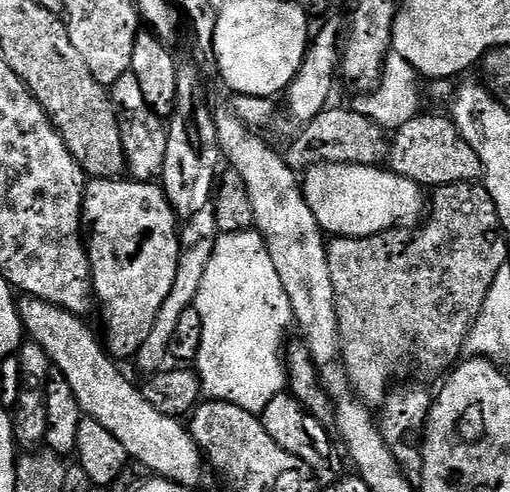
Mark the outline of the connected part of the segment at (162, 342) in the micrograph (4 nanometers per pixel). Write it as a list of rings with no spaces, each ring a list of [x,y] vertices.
[[[213,206],[200,209],[196,217],[185,220],[180,227],[180,242],[182,252],[178,254],[178,272],[176,281],[172,281],[172,293],[164,300],[164,305],[160,305],[160,313],[156,313],[156,325],[152,325],[152,333],[140,345],[136,356],[136,364],[145,373],[161,371],[167,366],[170,359],[170,346],[172,345],[172,333],[176,330],[180,313],[184,309],[194,306],[196,293],[200,293],[200,281],[204,281],[204,272],[208,269],[208,261],[212,261],[212,253],[216,249],[216,241],[219,237],[218,222],[214,216]]]

